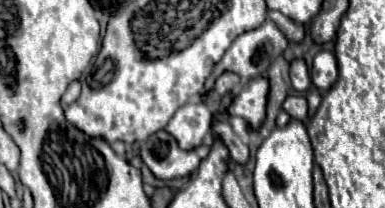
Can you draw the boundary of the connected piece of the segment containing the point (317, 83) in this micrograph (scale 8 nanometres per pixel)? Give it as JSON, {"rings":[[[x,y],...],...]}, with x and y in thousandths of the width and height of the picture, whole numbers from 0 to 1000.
{"rings":[[[834,240],[808,317],[808,394],[829,433],[855,433],[875,394],[875,288],[865,250]]]}

